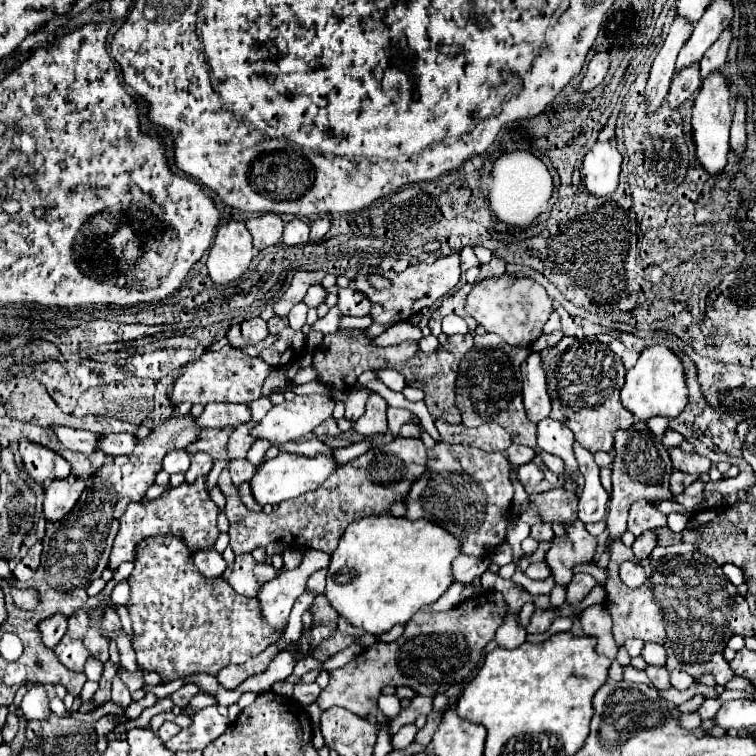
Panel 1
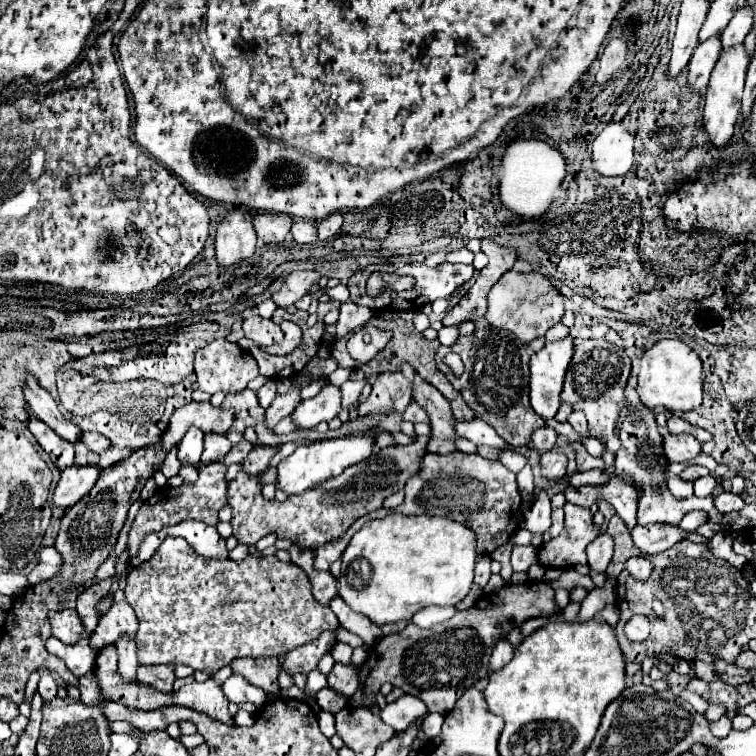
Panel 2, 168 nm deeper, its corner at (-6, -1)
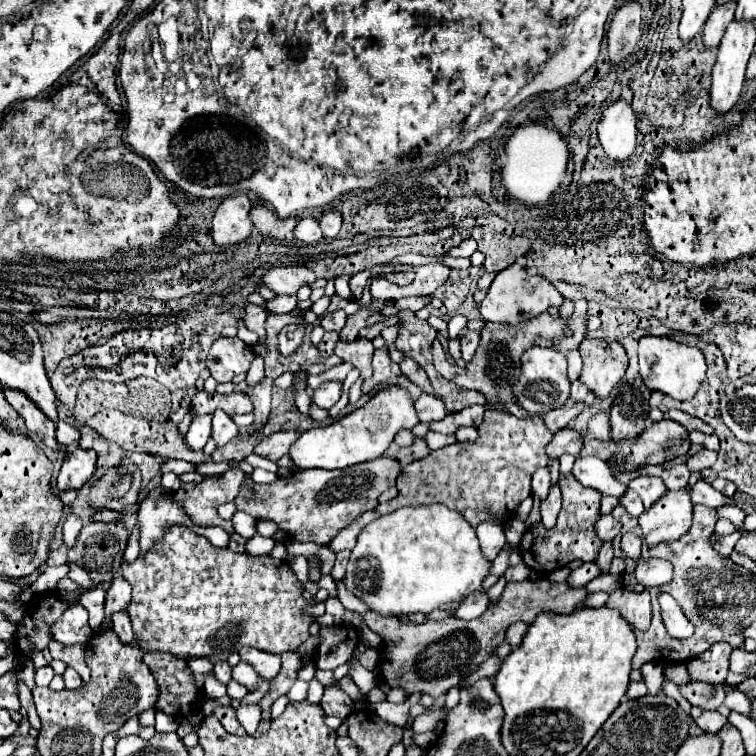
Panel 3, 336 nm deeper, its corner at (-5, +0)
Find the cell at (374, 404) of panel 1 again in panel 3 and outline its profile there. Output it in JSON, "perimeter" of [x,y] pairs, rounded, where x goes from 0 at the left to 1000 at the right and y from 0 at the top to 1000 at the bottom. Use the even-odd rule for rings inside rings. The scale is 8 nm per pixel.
{"perimeter":[[[511,459],[495,464],[492,488],[495,488],[492,499],[484,501],[481,509],[479,509],[479,517],[481,517],[481,520],[489,520],[489,517],[492,517],[497,509],[503,509],[503,507],[519,507],[526,496],[532,496],[529,485],[516,475]]]}

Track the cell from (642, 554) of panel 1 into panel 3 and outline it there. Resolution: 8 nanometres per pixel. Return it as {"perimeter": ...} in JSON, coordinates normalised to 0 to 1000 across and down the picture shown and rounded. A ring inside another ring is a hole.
{"perimeter":[[[915,624],[910,644],[884,649],[844,684],[857,721],[870,721],[876,716],[894,716],[913,700],[915,692],[913,643],[926,634],[929,634],[926,624]]]}

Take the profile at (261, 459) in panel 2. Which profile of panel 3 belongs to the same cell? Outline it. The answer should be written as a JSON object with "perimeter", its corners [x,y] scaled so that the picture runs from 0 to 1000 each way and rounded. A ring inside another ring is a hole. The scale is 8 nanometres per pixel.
{"perimeter":[[[365,570],[341,586],[336,599],[354,604],[360,610],[368,610],[373,602],[384,597],[384,589],[394,581],[394,575],[397,575],[394,570]]]}

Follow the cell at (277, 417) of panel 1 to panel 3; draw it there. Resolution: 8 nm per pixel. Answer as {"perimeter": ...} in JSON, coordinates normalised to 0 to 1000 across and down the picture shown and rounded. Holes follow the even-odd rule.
{"perimeter":[[[429,504],[413,522],[415,533],[423,541],[437,541],[452,522],[452,507],[450,504]]]}

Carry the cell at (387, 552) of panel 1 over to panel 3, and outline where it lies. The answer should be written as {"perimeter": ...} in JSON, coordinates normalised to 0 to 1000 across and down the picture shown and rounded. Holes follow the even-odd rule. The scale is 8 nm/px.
{"perimeter":[[[590,668],[532,671],[484,694],[466,726],[455,771],[471,790],[503,813],[540,813],[550,808],[569,811],[574,806],[606,803],[622,784],[640,782],[638,771],[648,761],[648,747],[651,745],[638,737],[627,697],[608,679],[593,673]]]}

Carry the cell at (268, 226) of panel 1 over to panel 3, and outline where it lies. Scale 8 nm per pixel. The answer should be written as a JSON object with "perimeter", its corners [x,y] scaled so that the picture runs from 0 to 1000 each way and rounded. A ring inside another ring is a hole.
{"perimeter":[[[336,271],[331,276],[331,290],[347,313],[357,313],[357,316],[368,316],[368,319],[373,319],[394,295],[394,287],[373,290],[349,271]]]}

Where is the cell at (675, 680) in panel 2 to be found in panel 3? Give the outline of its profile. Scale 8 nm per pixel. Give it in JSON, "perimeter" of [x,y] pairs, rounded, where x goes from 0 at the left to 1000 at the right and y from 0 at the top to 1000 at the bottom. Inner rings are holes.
{"perimeter":[[[944,851],[937,861],[913,872],[910,890],[915,901],[937,901],[937,903],[958,903],[963,893],[963,869],[968,856],[963,851]]]}

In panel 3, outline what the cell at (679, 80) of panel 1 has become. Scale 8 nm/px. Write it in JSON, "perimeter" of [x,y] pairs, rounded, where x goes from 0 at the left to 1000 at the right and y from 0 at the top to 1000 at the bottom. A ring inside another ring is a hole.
{"perimeter":[[[966,1],[966,7],[947,7],[947,12],[939,17],[929,41],[937,65],[947,65],[952,60],[960,33],[971,25],[971,12],[974,12],[974,1]]]}

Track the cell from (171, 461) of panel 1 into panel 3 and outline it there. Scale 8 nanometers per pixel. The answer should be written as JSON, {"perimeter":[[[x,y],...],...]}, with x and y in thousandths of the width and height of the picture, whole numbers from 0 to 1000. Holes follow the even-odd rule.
{"perimeter":[[[257,549],[254,560],[251,560],[251,570],[246,573],[246,583],[249,589],[262,597],[262,594],[270,594],[275,578],[278,578],[278,565],[280,565],[280,549]]]}

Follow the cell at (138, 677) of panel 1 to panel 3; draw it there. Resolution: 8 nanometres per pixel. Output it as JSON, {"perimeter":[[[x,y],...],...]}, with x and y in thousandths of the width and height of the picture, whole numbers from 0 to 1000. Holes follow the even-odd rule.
{"perimeter":[[[190,864],[190,877],[198,882],[209,906],[204,938],[233,948],[251,946],[259,938],[267,914],[259,909],[249,874],[225,864]]]}

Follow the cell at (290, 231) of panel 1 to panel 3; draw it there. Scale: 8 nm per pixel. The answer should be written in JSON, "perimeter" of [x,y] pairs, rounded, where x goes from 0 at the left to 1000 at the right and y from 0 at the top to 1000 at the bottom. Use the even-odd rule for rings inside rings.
{"perimeter":[[[402,287],[389,303],[389,313],[402,321],[418,321],[426,316],[426,303],[415,287]]]}

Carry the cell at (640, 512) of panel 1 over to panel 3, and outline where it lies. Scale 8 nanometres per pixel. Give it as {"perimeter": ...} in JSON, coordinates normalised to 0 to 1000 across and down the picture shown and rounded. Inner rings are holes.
{"perimeter":[[[849,628],[849,631],[836,634],[836,636],[831,639],[831,644],[839,647],[839,649],[847,655],[847,660],[852,663],[852,671],[854,671],[854,673],[860,673],[860,668],[881,652],[878,636],[870,634],[870,631],[857,631],[857,628]]]}

